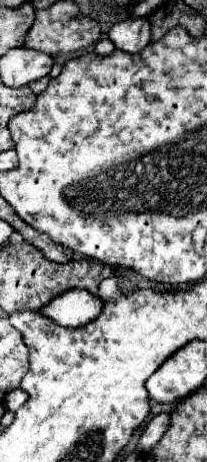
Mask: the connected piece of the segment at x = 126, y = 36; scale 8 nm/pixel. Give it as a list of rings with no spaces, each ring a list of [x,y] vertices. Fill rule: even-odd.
[[[127,18],[109,30],[115,48],[125,52],[141,52],[151,42],[151,24],[147,18]]]

